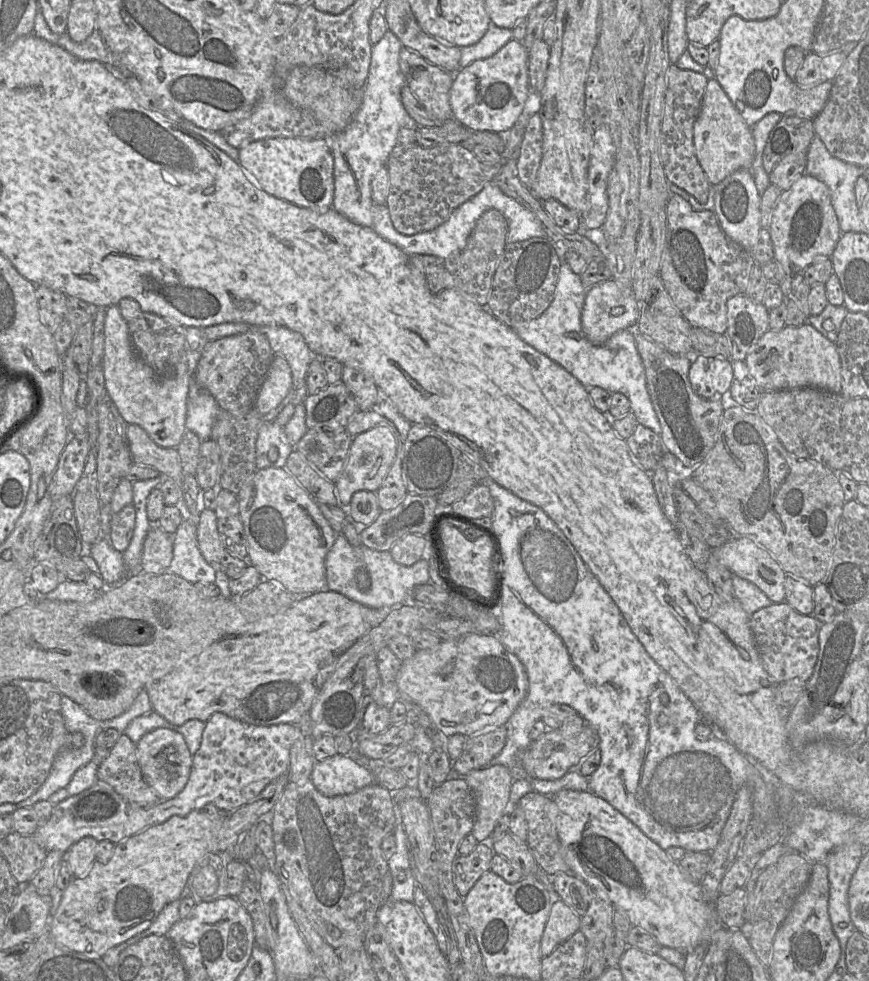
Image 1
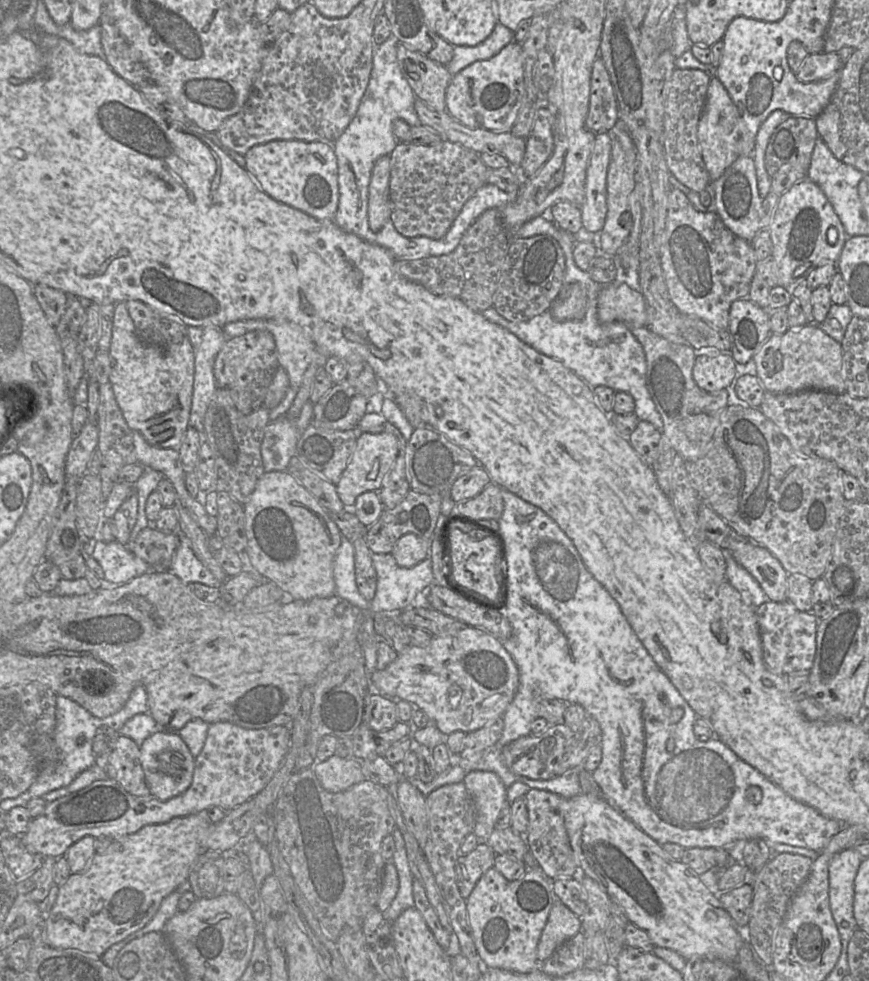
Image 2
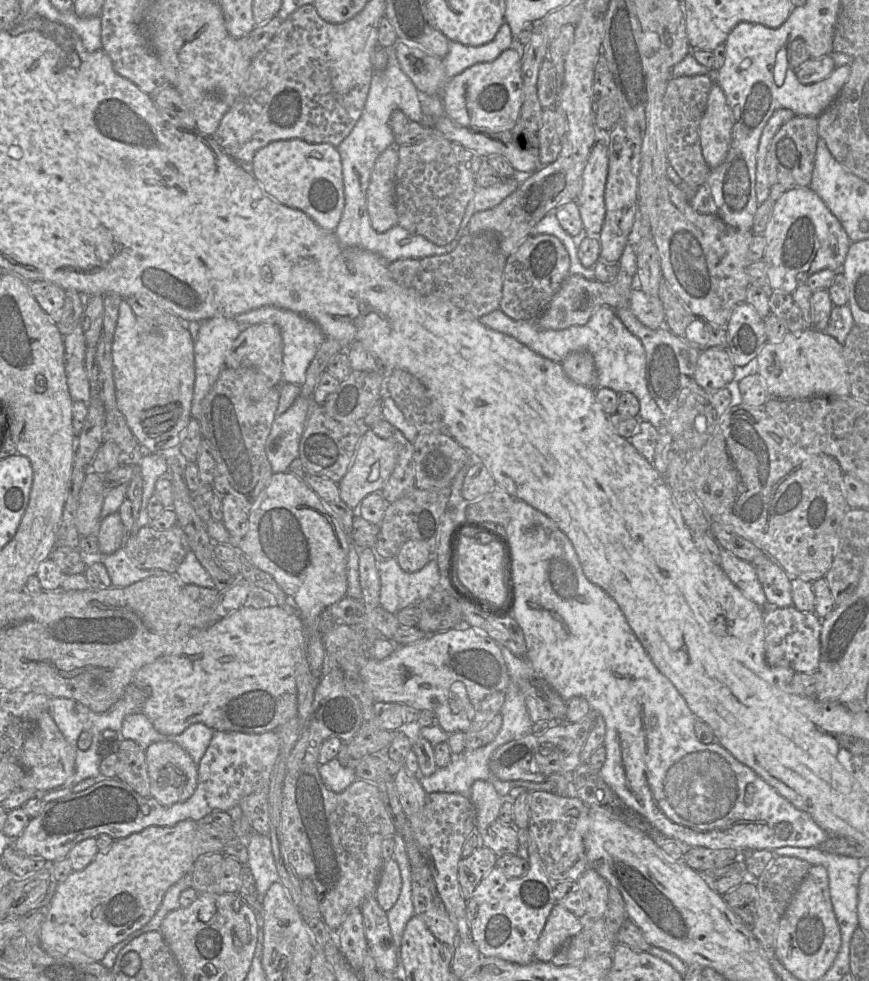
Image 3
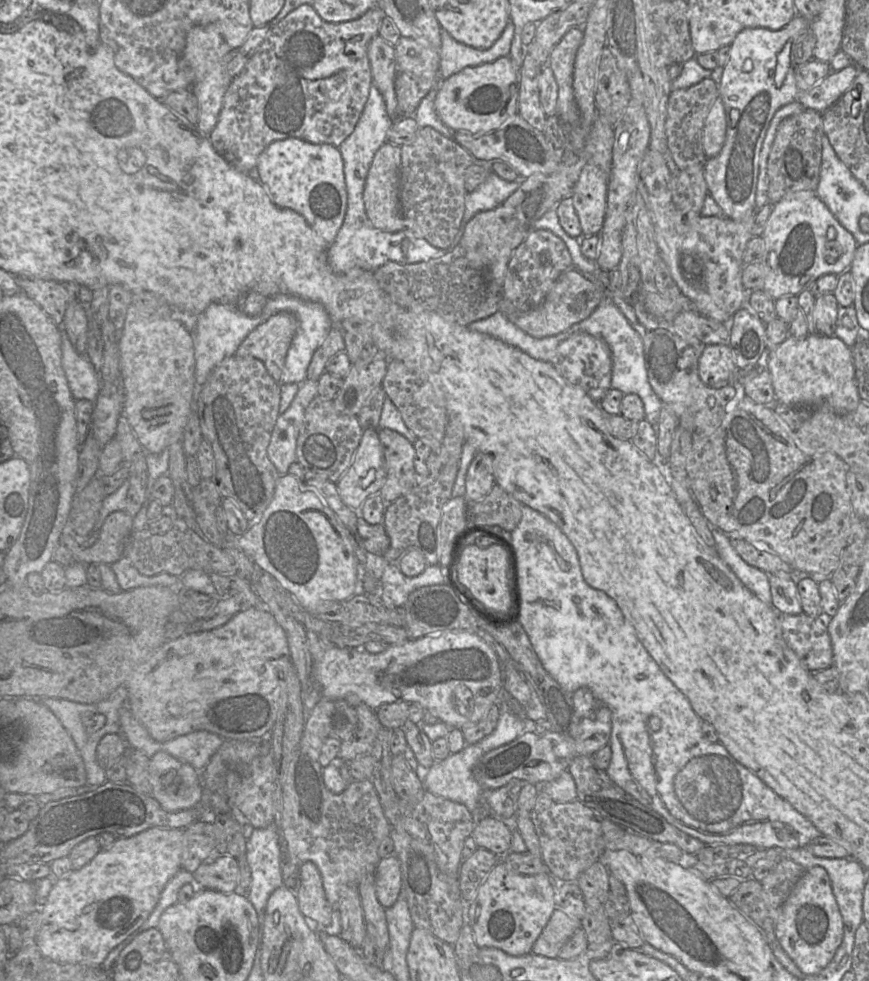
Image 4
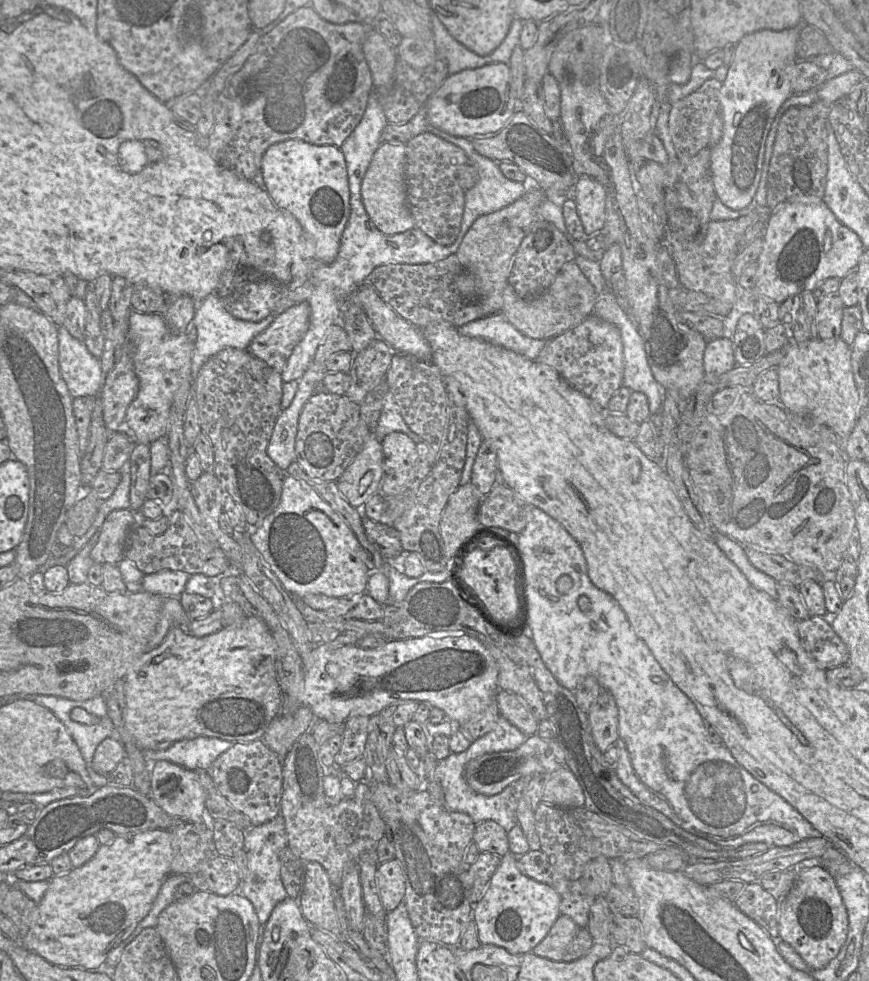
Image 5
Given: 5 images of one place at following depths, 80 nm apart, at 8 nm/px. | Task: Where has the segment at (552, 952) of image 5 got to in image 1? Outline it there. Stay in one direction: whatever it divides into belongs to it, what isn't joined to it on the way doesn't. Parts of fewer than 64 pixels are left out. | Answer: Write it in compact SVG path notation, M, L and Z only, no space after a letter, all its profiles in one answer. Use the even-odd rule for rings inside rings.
M563 900L556 901L550 911L540 943L542 957L550 955L562 942L580 930L581 917Z

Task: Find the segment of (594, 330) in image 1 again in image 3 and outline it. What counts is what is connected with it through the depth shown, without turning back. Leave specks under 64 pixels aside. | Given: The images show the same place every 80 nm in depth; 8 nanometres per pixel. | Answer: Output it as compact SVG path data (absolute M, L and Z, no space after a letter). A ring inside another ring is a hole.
M633 289L629 296L629 308L646 327L650 329L666 327L664 306L658 296Z

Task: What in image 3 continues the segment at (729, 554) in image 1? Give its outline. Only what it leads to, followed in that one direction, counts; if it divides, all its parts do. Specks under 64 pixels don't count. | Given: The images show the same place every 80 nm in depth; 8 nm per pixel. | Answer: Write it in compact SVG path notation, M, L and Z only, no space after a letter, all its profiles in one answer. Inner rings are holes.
M761 554L750 563L756 569L768 606L792 606L791 577L783 568L766 554Z

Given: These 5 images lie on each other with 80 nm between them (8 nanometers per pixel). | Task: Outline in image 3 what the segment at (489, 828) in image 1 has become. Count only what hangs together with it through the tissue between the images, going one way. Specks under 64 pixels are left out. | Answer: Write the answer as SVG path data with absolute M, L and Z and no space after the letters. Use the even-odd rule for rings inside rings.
M476 780L471 786L470 799L475 809L475 833L481 835L499 818L503 798L489 781Z

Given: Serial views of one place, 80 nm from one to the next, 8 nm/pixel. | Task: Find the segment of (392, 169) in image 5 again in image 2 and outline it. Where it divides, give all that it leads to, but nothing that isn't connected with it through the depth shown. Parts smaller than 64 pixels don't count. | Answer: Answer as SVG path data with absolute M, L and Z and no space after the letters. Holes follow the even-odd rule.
M384 155L375 161L368 185L368 225L372 231L379 231L390 219L389 183L390 155Z

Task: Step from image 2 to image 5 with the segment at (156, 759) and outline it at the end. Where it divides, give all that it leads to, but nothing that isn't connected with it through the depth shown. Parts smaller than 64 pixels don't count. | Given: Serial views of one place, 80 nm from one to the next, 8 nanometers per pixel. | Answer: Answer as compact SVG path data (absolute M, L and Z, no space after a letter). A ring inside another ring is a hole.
M166 760L154 762L151 767L150 797L168 815L184 822L204 825L204 793L195 771Z

